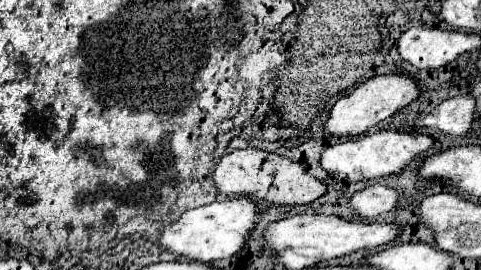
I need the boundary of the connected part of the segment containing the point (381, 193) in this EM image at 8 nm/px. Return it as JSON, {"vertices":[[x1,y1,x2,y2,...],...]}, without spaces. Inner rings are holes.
{"vertices":[[374,184,374,186,368,186,360,192,356,192,350,200,350,206,360,214,360,218,372,220,398,206,398,192,388,186]]}

